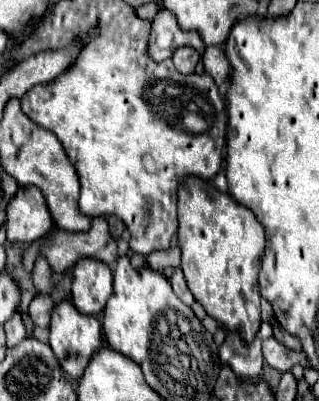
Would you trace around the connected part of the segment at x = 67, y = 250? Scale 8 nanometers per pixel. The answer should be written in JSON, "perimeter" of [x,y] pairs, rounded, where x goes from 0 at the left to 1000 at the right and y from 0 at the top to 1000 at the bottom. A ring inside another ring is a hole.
{"perimeter":[[[298,541],[285,571],[266,581],[216,581],[185,571],[166,601],[129,616],[129,631],[154,646],[172,681],[197,681],[260,641],[329,651],[335,661],[367,651],[367,596],[342,576],[329,541]]]}

